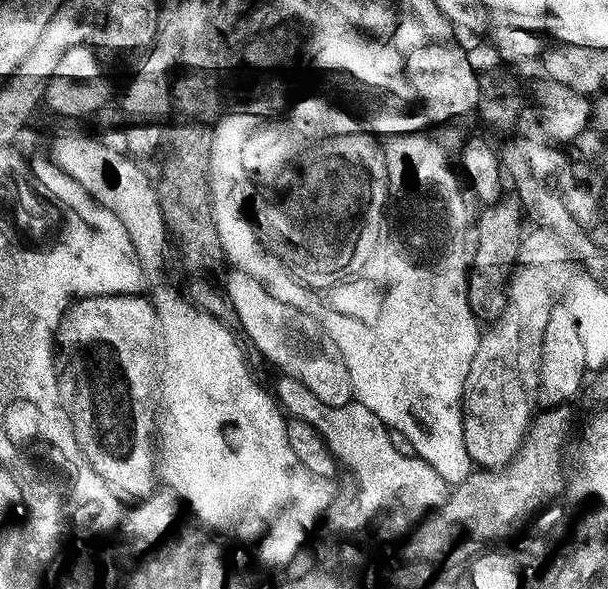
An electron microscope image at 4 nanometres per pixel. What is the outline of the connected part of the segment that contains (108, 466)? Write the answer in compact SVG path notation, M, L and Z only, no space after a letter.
M116 293L74 301L61 317L55 338L59 399L71 419L74 437L99 479L125 499L145 499L155 489L155 409L149 406L149 396L155 393L153 345L155 349L157 332L157 312L148 296Z

